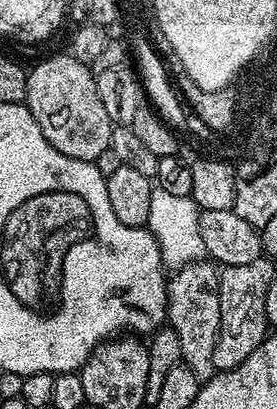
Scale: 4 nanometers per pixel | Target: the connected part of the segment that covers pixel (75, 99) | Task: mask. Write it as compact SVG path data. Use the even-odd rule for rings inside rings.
M54 54L29 67L24 105L32 112L36 124L40 124L44 140L48 140L56 152L64 152L64 156L72 156L76 160L97 163L100 152L110 149L115 125L100 101L100 92L96 92L94 75L91 67L76 60L73 54Z

